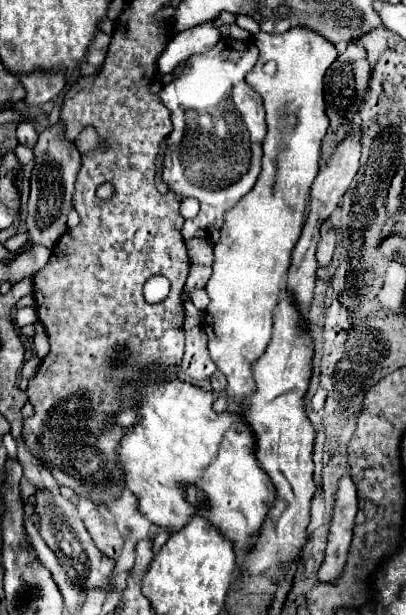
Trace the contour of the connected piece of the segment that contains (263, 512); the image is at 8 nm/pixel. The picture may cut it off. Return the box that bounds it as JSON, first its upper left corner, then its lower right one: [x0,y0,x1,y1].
[119,380,275,562]

